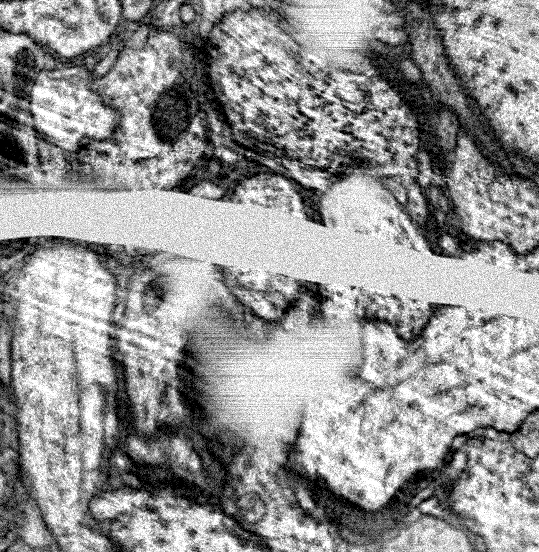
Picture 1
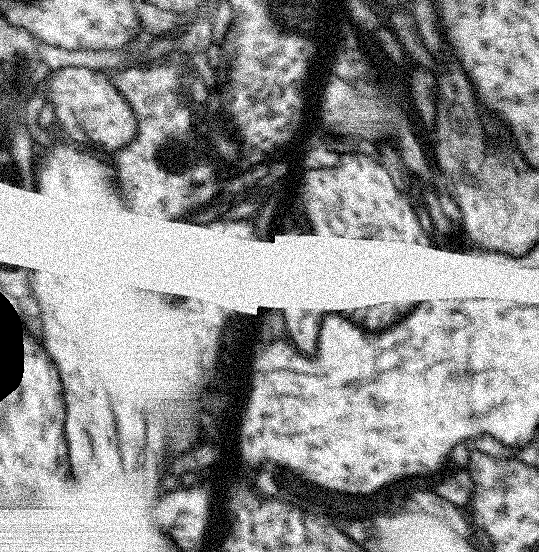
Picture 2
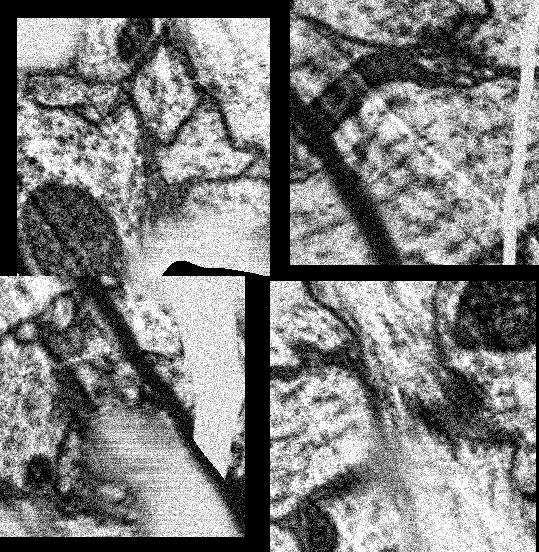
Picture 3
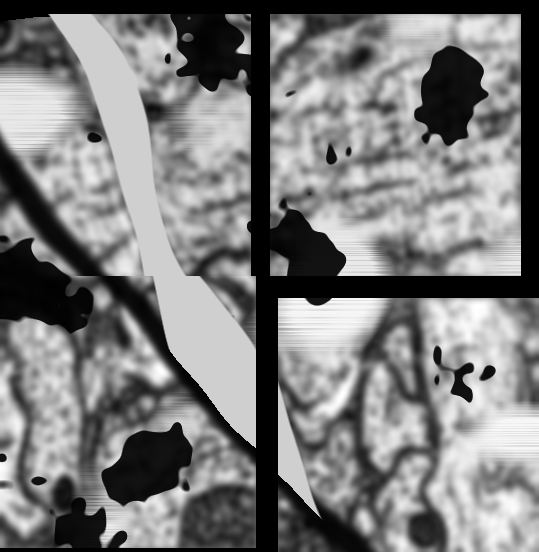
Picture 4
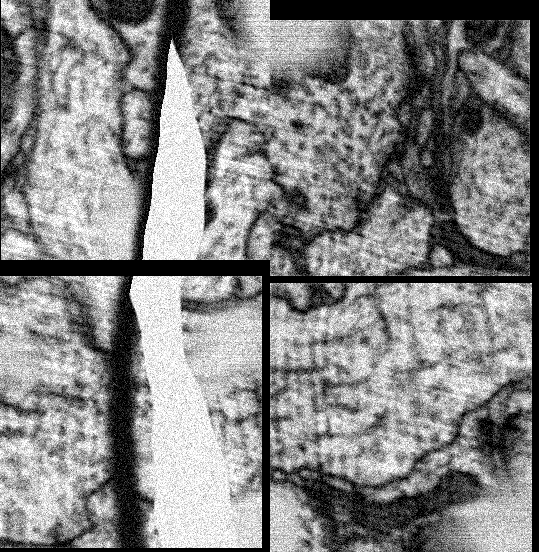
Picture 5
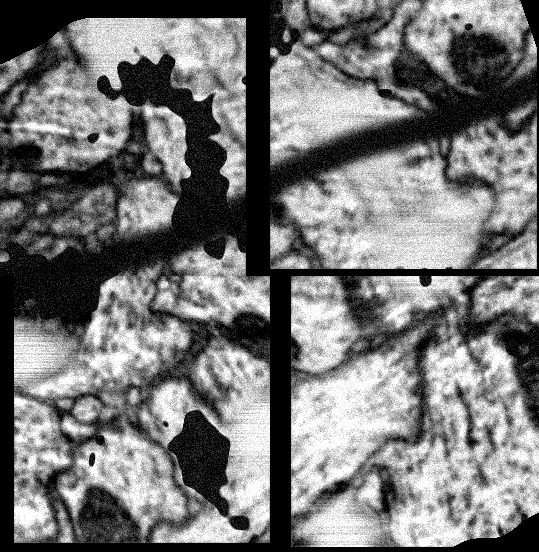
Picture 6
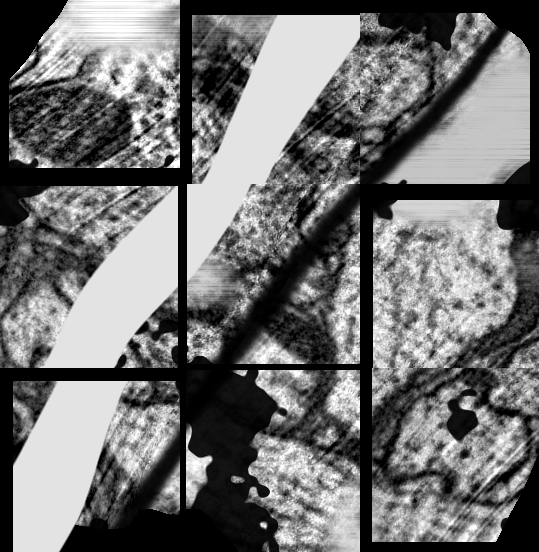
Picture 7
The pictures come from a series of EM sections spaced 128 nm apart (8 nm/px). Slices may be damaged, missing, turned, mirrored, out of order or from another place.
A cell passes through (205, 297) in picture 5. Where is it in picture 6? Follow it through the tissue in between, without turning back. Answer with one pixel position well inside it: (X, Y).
(306, 324)

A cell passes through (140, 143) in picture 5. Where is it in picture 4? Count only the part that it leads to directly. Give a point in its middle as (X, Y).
(388, 425)

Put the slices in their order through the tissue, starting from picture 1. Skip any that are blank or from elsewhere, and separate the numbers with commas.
1, 2, 7, 3, 6, 5, 4

